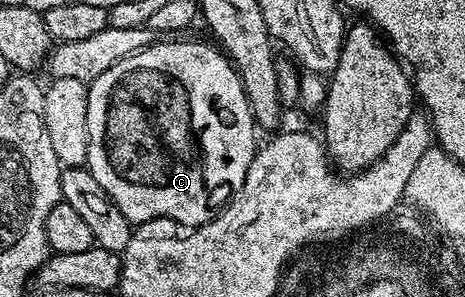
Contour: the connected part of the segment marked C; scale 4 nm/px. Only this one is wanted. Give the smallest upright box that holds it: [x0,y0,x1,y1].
[86,39,258,227]

